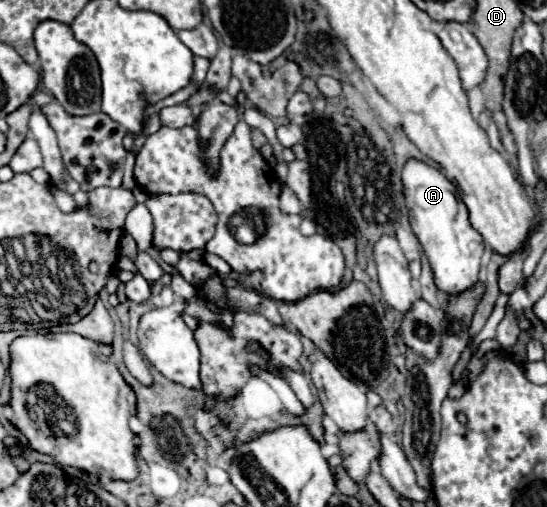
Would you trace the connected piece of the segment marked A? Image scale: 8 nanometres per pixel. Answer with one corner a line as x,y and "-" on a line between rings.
418,160
406,162
402,170
402,184
410,226
428,256
436,288
442,290
446,296
470,290
470,286
478,282
484,242
482,236
470,226
468,214
460,212
456,186
438,168
432,168

